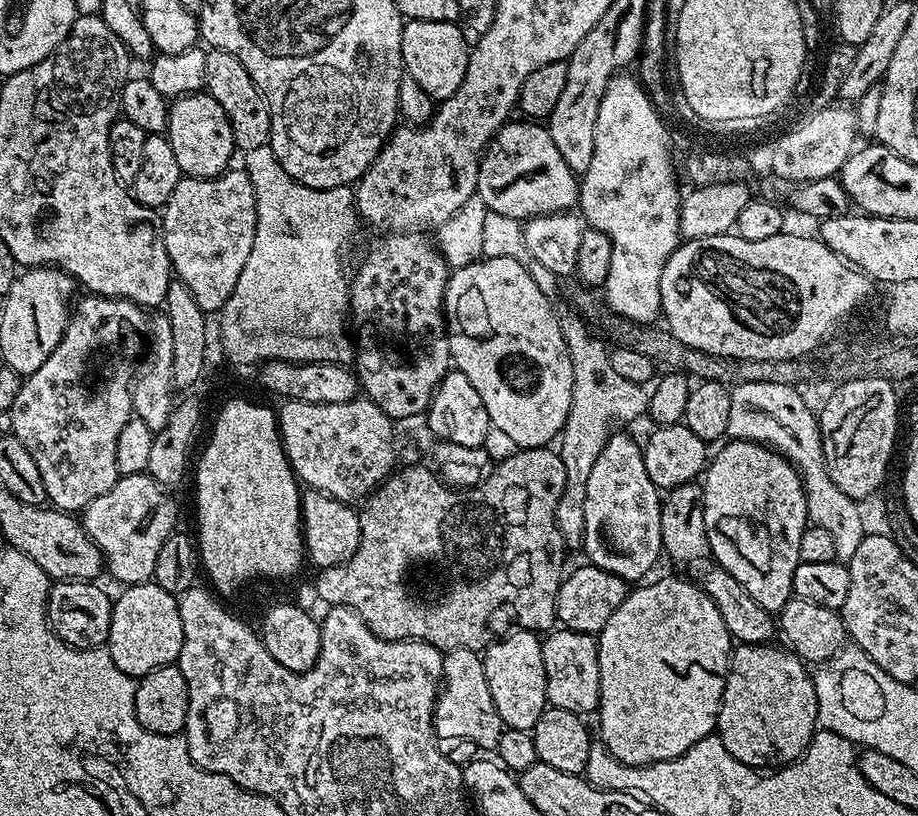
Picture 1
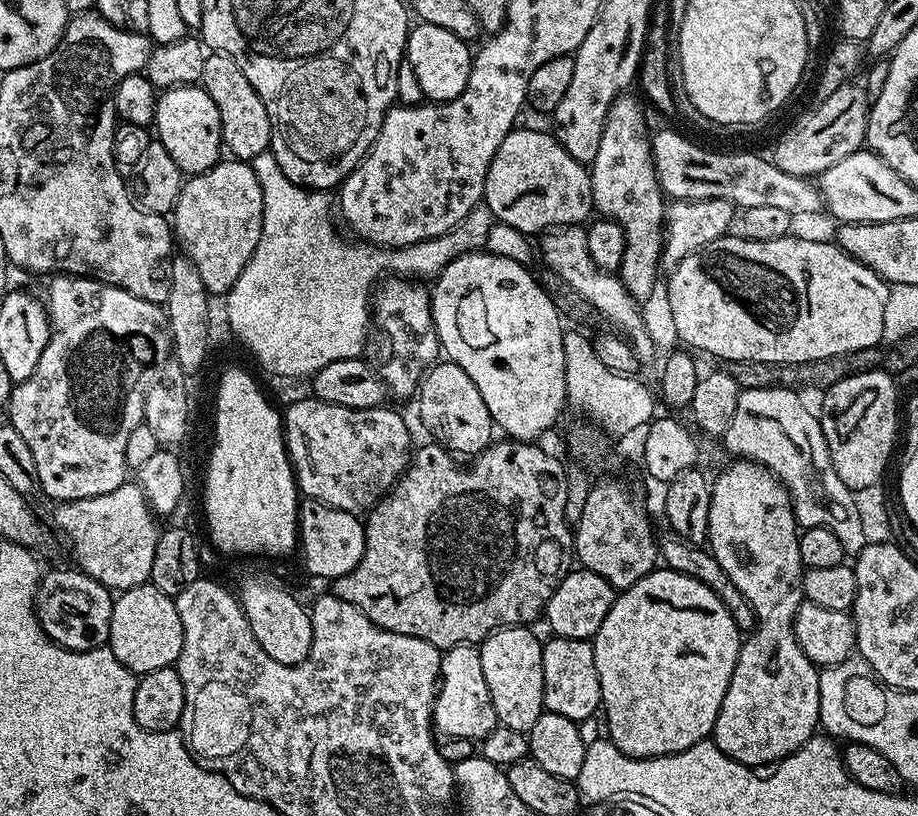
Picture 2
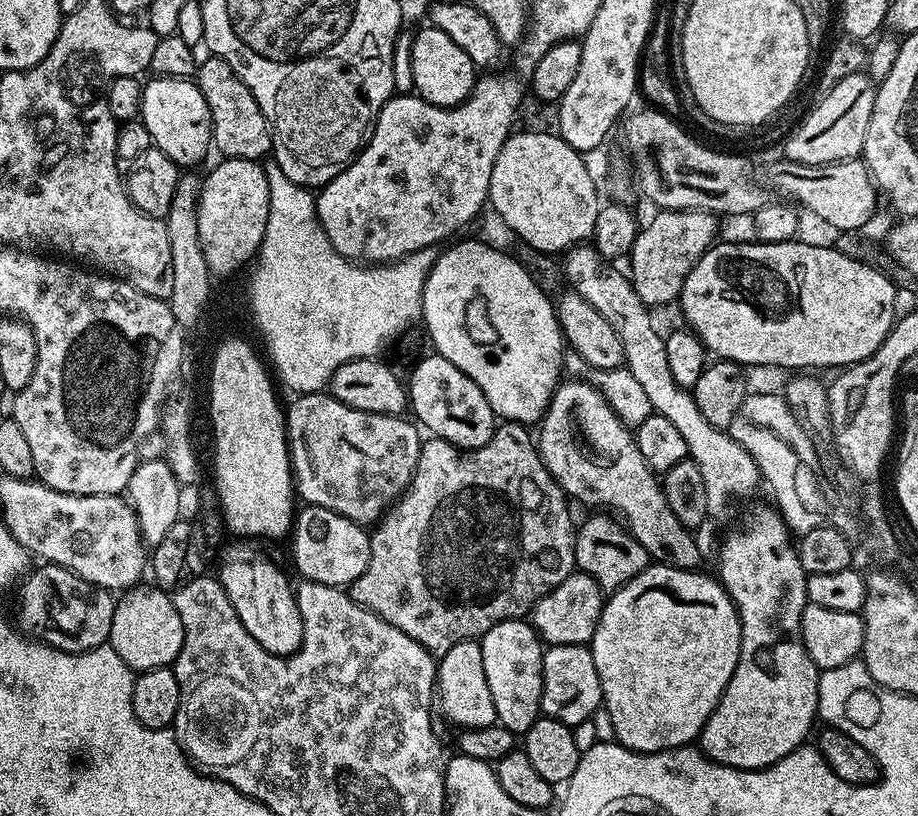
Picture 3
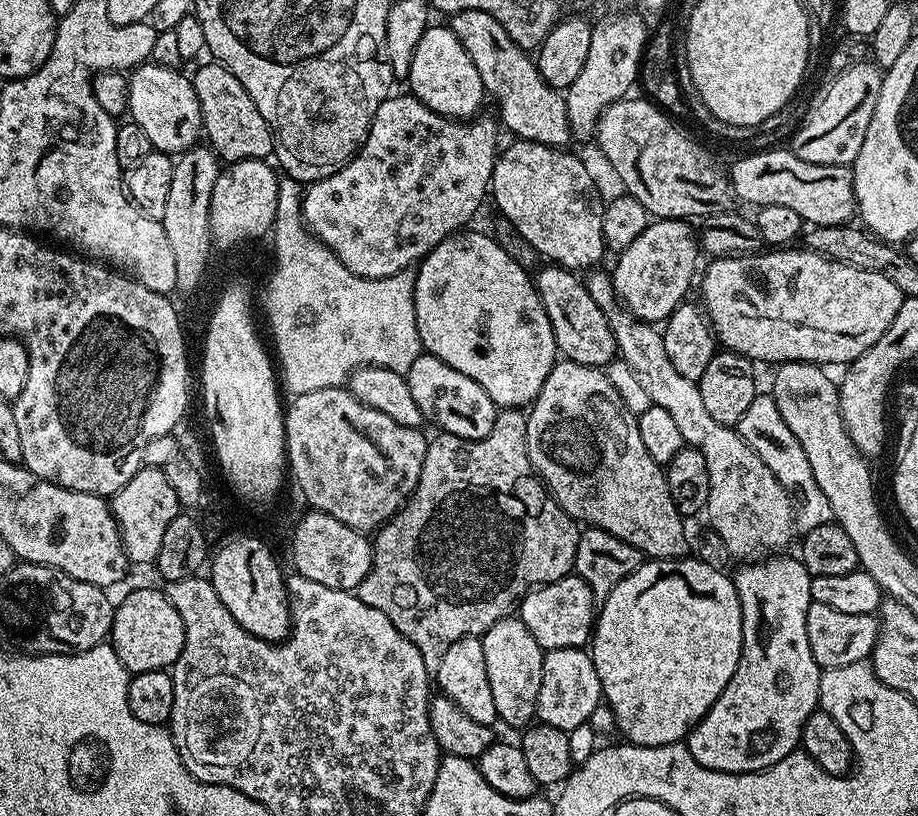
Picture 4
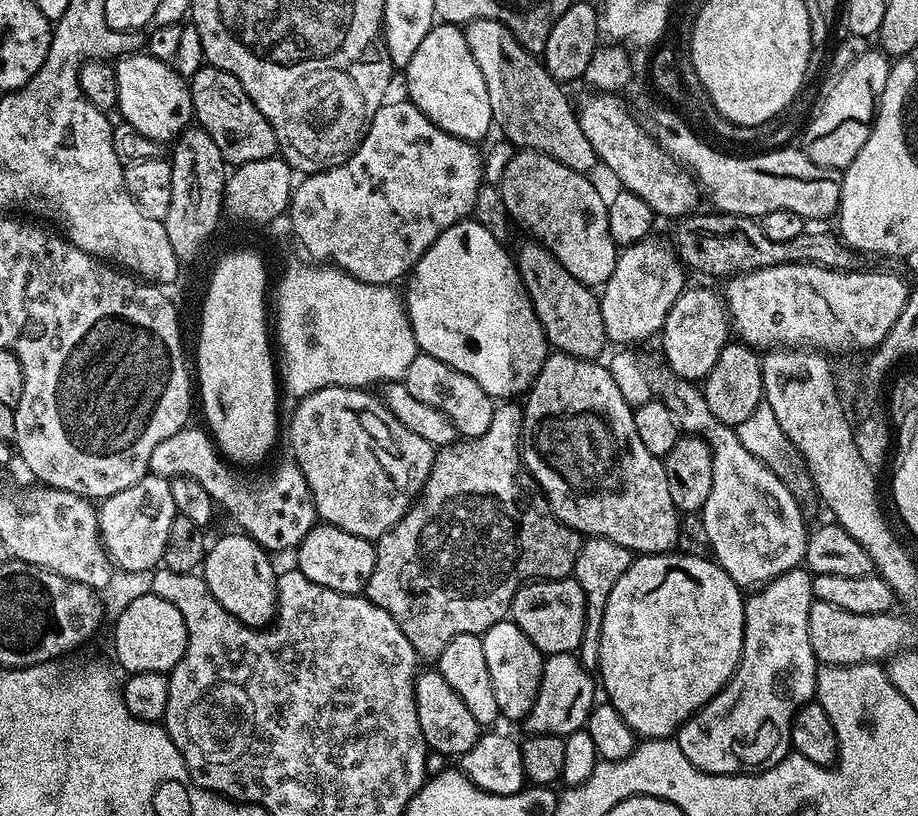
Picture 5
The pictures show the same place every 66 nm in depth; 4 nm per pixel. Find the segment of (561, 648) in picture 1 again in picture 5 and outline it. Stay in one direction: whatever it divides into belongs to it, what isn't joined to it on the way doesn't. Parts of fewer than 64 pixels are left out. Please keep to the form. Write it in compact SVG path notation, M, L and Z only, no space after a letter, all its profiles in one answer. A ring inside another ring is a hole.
M559 652L548 656L542 670L542 682L538 690L538 698L526 717L528 732L541 736L563 736L567 738L572 732L579 732L588 723L588 716L597 703L598 684L593 673L580 663L579 655L570 652Z

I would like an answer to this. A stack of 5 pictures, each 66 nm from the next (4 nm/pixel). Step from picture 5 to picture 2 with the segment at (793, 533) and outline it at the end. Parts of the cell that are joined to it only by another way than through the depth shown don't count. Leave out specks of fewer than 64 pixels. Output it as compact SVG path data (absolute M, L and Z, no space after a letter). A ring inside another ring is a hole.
M569 226L567 228L553 228L541 235L540 250L538 246L538 252L544 255L544 264L550 270L554 270L555 274L558 274L564 281L567 281L568 285L574 286L575 290L583 298L586 298L590 302L591 306L594 306L596 312L601 316L606 316L614 325L617 333L623 334L628 342L631 344L634 351L636 351L637 361L644 362L648 360L656 352L656 344L652 341L652 336L648 333L648 324L644 321L644 316L640 313L641 305L636 299L628 293L626 286L621 282L619 275L615 272L607 272L595 265L594 258L590 258L590 246L586 246L586 231L580 226Z

